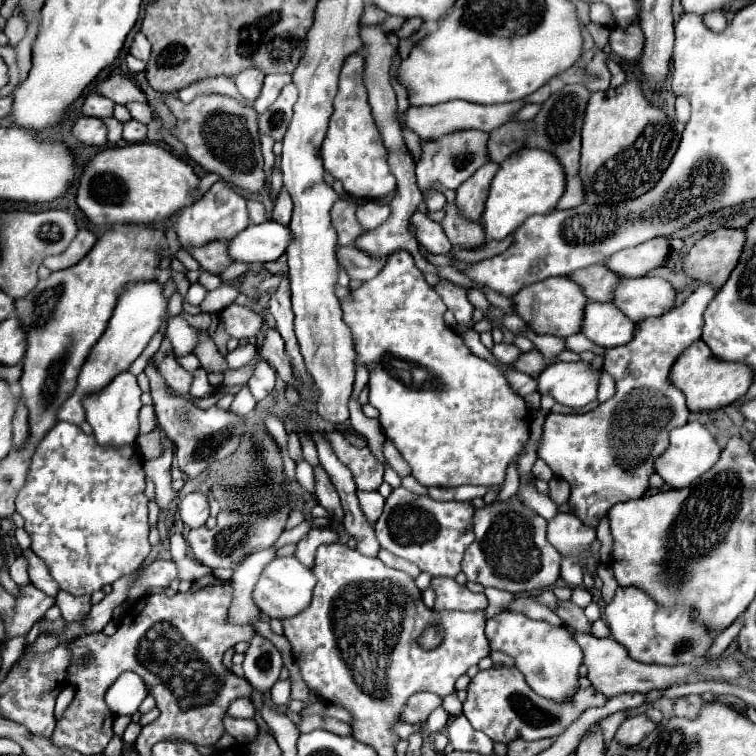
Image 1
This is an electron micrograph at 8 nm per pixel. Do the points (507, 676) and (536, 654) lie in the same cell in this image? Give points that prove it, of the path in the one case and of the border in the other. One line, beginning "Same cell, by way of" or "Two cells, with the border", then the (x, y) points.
Two cells, with the border (515, 666), (523, 673), (529, 687), (532, 687), (537, 695), (553, 700), (555, 703), (569, 702), (580, 688)

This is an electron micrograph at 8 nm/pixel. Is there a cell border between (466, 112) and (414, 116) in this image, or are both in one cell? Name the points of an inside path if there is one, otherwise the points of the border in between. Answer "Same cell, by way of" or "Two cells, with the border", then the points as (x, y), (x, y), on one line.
Same cell, by way of (440, 115)

